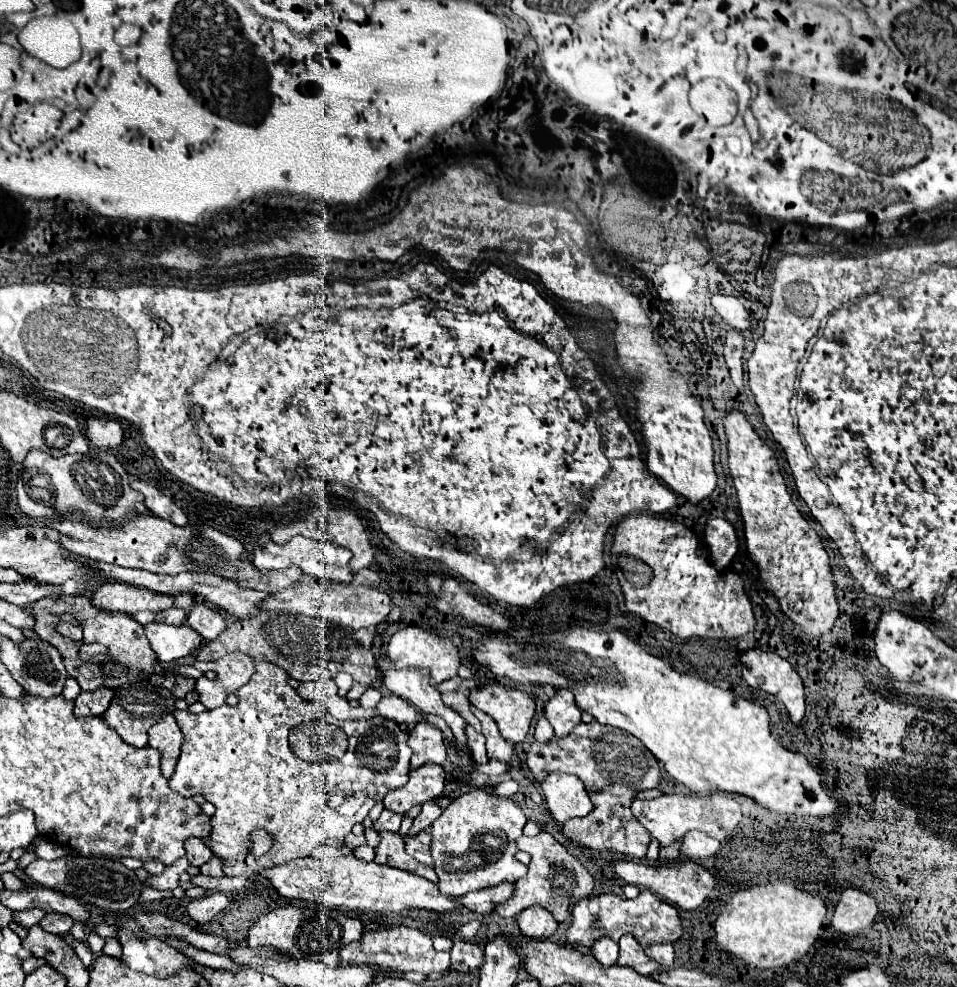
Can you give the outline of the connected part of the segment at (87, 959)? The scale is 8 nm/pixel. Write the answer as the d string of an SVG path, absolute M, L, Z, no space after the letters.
M67 933L62 937L66 941L66 943L74 949L77 956L81 959L85 967L91 969L94 958L89 947L83 942L76 941L70 933Z

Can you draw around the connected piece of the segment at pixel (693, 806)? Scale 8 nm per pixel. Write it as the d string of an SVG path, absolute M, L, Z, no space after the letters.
M665 793L655 799L635 799L631 805L631 811L635 819L639 819L641 825L655 837L663 847L673 843L675 839L683 839L683 835L691 829L703 831L719 841L729 837L733 829L741 821L741 807L733 797L727 795L691 795L691 793Z

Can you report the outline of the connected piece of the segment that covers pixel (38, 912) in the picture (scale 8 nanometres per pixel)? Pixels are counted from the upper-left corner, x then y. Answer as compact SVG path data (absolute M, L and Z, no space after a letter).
M25 909L25 911L15 911L13 913L13 921L25 929L37 925L41 919L45 917L43 909Z

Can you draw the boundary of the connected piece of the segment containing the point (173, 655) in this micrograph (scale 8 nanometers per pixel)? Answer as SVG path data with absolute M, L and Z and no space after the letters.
M149 623L145 627L145 635L161 663L183 659L201 647L199 633L191 631L189 625L173 627L165 623Z

